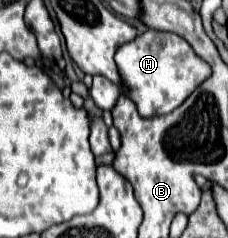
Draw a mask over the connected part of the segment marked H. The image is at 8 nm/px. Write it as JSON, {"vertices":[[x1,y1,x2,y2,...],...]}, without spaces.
{"vertices":[[148,29,134,41,124,43,116,51,116,65,124,83,122,95,134,101,144,119,172,113,212,73,208,63,204,63,180,35,156,29]]}

